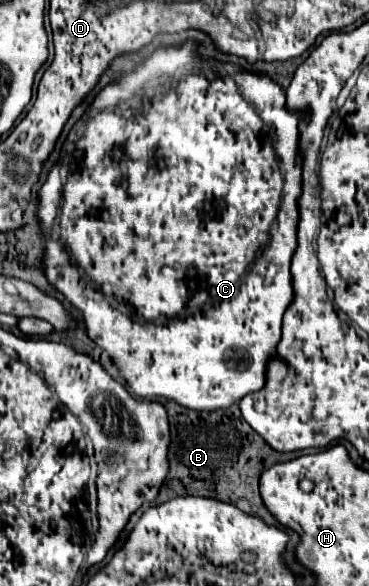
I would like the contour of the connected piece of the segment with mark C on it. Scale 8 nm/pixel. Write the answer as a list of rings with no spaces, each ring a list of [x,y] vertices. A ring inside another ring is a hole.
[[[187,43],[187,45],[183,45],[183,47],[179,47],[179,49],[175,49],[175,47],[169,47],[169,49],[157,49],[157,51],[155,51],[155,53],[153,53],[153,55],[151,55],[151,57],[149,57],[149,59],[147,59],[147,61],[145,61],[145,63],[143,63],[143,65],[139,65],[139,67],[137,67],[137,69],[135,69],[135,71],[131,71],[131,73],[127,73],[127,75],[125,75],[125,77],[120,77],[120,78],[119,78],[119,81],[118,81],[118,80],[117,80],[117,83],[115,83],[115,85],[107,85],[107,87],[105,87],[105,89],[103,89],[103,91],[101,91],[101,93],[99,93],[99,95],[97,95],[97,99],[95,99],[95,101],[93,101],[93,105],[91,105],[91,107],[88,107],[88,108],[87,108],[87,109],[86,109],[86,111],[85,111],[85,117],[83,117],[83,119],[81,119],[81,121],[79,121],[79,123],[81,123],[81,125],[83,125],[83,135],[81,135],[81,139],[79,139],[79,141],[77,141],[77,143],[75,143],[75,151],[73,151],[73,153],[69,153],[69,155],[63,155],[63,157],[61,157],[61,169],[59,169],[59,163],[57,163],[57,165],[55,165],[55,167],[53,167],[53,169],[51,169],[51,173],[49,173],[49,177],[47,177],[47,181],[45,181],[45,185],[43,185],[43,189],[41,189],[41,191],[39,191],[39,219],[41,219],[41,221],[43,221],[43,225],[45,225],[45,227],[47,227],[47,224],[49,224],[49,226],[50,226],[50,227],[47,227],[47,233],[49,233],[49,229],[51,229],[51,228],[52,228],[52,227],[53,227],[53,226],[54,226],[54,224],[55,224],[55,221],[56,221],[56,218],[57,218],[57,215],[58,215],[58,210],[59,210],[59,208],[60,208],[60,205],[61,205],[61,179],[63,179],[63,183],[65,183],[65,191],[63,191],[63,205],[61,205],[61,235],[59,235],[59,240],[57,240],[57,241],[47,241],[47,243],[45,243],[45,275],[47,275],[47,279],[49,279],[49,283],[51,283],[51,285],[53,285],[53,287],[55,287],[55,289],[59,289],[59,291],[61,291],[61,293],[63,293],[63,295],[65,295],[65,297],[67,297],[67,299],[69,299],[69,301],[71,301],[71,303],[73,303],[73,305],[75,305],[75,307],[77,307],[77,309],[81,309],[81,313],[83,313],[83,319],[85,319],[85,325],[87,325],[87,333],[89,333],[89,337],[91,337],[91,339],[93,339],[93,341],[95,341],[95,343],[97,343],[97,345],[99,345],[99,347],[101,347],[101,349],[105,349],[105,351],[107,351],[107,353],[109,353],[109,357],[111,357],[111,359],[113,359],[113,361],[115,361],[115,365],[117,365],[117,369],[119,369],[119,371],[121,371],[121,373],[123,373],[123,377],[125,377],[125,379],[127,379],[127,383],[129,383],[129,385],[131,385],[131,391],[133,391],[133,393],[135,393],[135,395],[141,395],[141,397],[149,397],[149,399],[153,399],[153,397],[167,397],[167,399],[175,399],[175,401],[177,401],[177,403],[179,403],[179,405],[183,405],[183,407],[189,407],[189,409],[195,409],[195,411],[215,411],[215,409],[223,409],[223,407],[229,407],[229,405],[233,405],[233,403],[237,403],[237,401],[239,401],[239,399],[241,399],[241,397],[245,397],[245,395],[247,395],[247,393],[253,393],[253,391],[257,391],[257,389],[261,389],[261,387],[263,387],[263,385],[265,385],[265,367],[267,367],[267,361],[269,361],[269,359],[271,359],[271,357],[273,357],[273,355],[275,355],[275,347],[277,347],[277,343],[279,343],[279,337],[281,337],[281,319],[283,319],[283,313],[285,313],[285,309],[287,309],[287,307],[289,307],[289,303],[291,303],[291,301],[293,301],[293,287],[291,287],[291,273],[289,273],[289,265],[291,265],[291,255],[293,255],[293,251],[295,251],[295,247],[297,247],[297,217],[299,217],[299,211],[297,211],[297,199],[299,199],[299,195],[301,195],[301,163],[299,163],[299,117],[297,117],[297,115],[293,115],[293,113],[289,113],[289,111],[287,111],[287,109],[285,109],[285,93],[283,93],[283,89],[281,89],[281,87],[279,87],[279,85],[277,85],[277,83],[273,83],[273,81],[271,81],[271,79],[269,79],[269,77],[265,77],[265,75],[251,75],[251,73],[247,73],[247,71],[243,71],[243,69],[241,69],[241,67],[237,67],[237,65],[231,65],[231,63],[225,63],[225,65],[223,65],[223,63],[217,63],[217,61],[211,61],[211,65],[209,65],[209,63],[195,63],[195,61],[193,61],[193,45],[191,45],[191,43]],[[263,123],[269,123],[269,127],[273,127],[273,147],[269,147],[269,139],[267,139],[267,131],[265,131],[265,125],[263,125]],[[277,159],[279,159],[279,163],[281,163],[281,175],[285,175],[285,171],[293,171],[293,175],[285,175],[285,191],[283,191],[283,197],[281,197],[281,189],[283,189],[283,177],[281,177],[281,175],[279,175],[279,167],[277,167]]]

